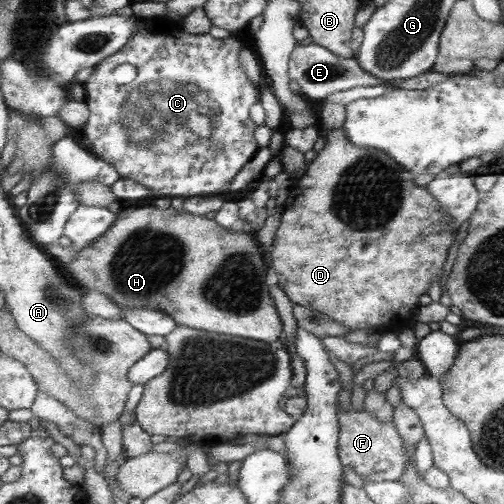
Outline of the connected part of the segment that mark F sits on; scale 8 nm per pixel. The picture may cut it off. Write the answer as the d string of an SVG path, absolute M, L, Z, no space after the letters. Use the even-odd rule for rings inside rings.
M365 407L360 412L340 409L341 423L340 459L344 466L350 467L361 476L364 482L399 481L408 467L408 448L404 447L404 437L396 424L381 422Z

